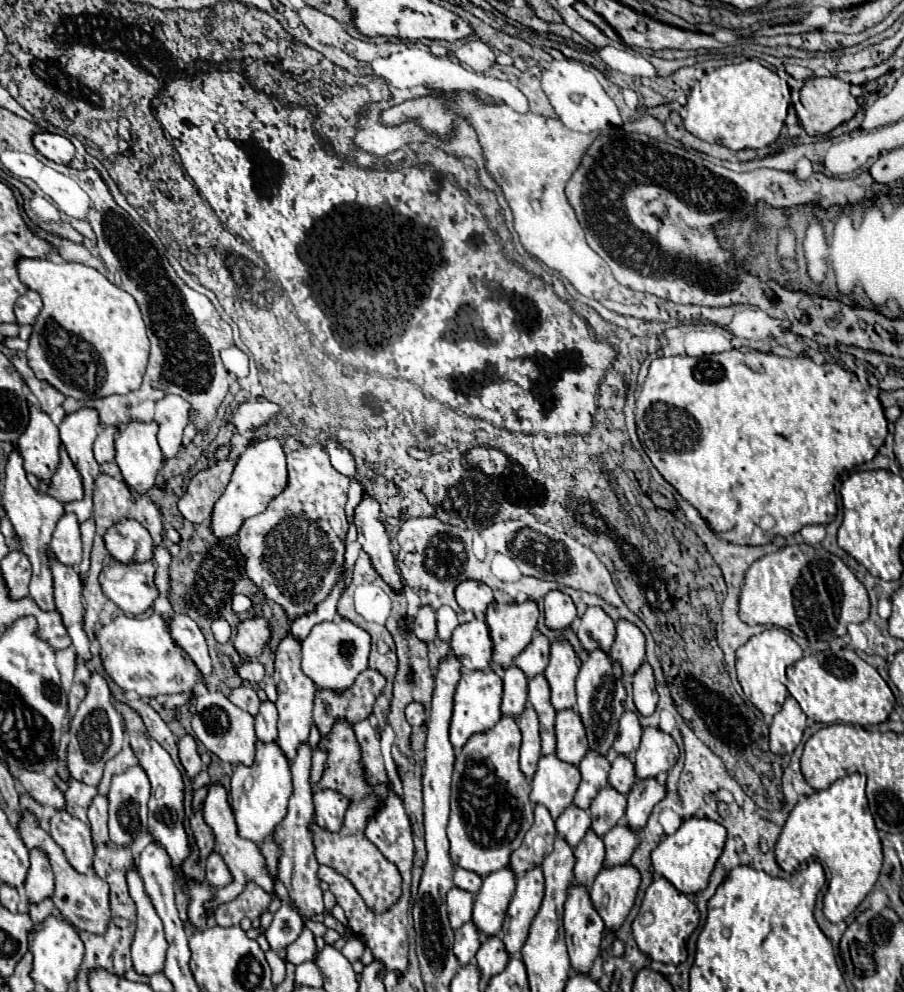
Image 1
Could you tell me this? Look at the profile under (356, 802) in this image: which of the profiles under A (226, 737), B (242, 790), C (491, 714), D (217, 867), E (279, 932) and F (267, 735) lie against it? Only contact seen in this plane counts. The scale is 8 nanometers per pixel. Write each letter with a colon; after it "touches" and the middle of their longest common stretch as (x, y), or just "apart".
A: apart
B: apart
C: apart
D: apart
E: apart
F: apart

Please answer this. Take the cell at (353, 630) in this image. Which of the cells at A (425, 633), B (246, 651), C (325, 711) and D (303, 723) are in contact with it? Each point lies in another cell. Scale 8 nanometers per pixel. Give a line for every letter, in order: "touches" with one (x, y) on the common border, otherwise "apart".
A: apart
B: apart
C: touches (344, 688)
D: touches (303, 670)

